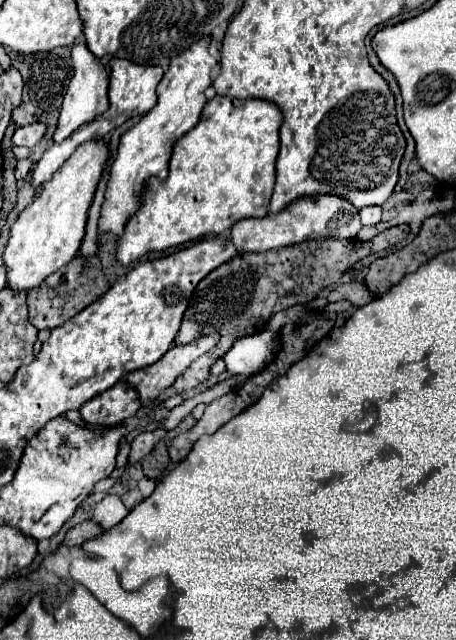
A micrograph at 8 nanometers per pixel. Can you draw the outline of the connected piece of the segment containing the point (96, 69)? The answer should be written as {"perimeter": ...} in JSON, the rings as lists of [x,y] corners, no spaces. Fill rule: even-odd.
{"perimeter":[[[78,41],[72,47],[72,67],[74,67],[74,75],[72,81],[68,85],[68,93],[64,97],[62,109],[60,109],[60,119],[58,119],[58,129],[54,133],[54,141],[60,143],[64,141],[76,127],[80,127],[82,123],[92,121],[94,117],[102,115],[108,109],[108,73],[102,67],[102,63],[90,53],[90,49],[86,47],[84,41]]]}

